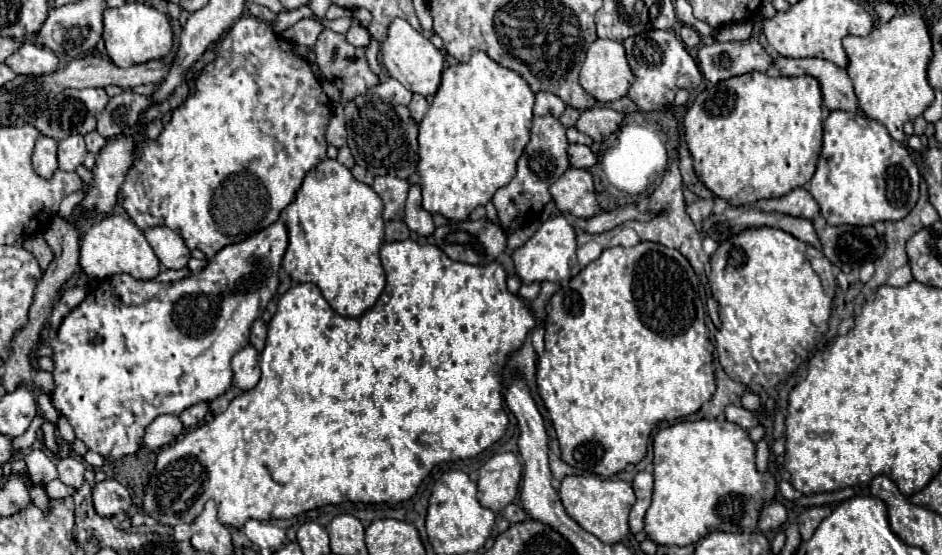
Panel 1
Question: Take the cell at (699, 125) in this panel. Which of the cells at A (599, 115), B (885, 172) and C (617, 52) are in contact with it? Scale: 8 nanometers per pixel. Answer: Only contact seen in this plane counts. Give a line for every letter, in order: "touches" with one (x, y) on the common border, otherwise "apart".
A: apart
B: touches (818, 153)
C: apart

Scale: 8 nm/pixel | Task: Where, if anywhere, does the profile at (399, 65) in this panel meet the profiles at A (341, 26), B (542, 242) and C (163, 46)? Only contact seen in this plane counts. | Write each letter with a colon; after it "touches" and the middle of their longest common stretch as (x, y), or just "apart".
A: apart
B: apart
C: apart

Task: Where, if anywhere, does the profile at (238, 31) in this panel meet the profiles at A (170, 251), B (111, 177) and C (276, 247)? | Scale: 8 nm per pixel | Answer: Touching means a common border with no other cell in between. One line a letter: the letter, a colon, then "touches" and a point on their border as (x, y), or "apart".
A: touches (173, 231)
B: touches (127, 170)
C: touches (244, 239)

